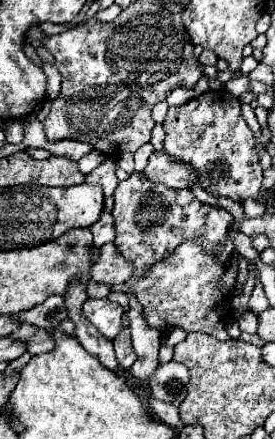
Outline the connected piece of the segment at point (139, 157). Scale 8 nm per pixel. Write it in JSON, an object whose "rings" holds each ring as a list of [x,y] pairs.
{"rings":[[[151,143],[144,144],[134,153],[135,172],[143,172],[147,165],[149,156],[153,153],[154,148]]]}

